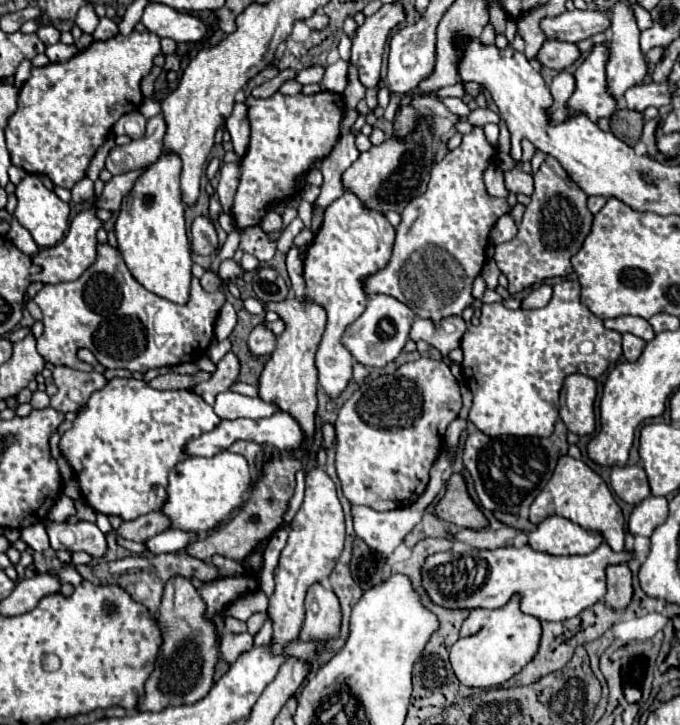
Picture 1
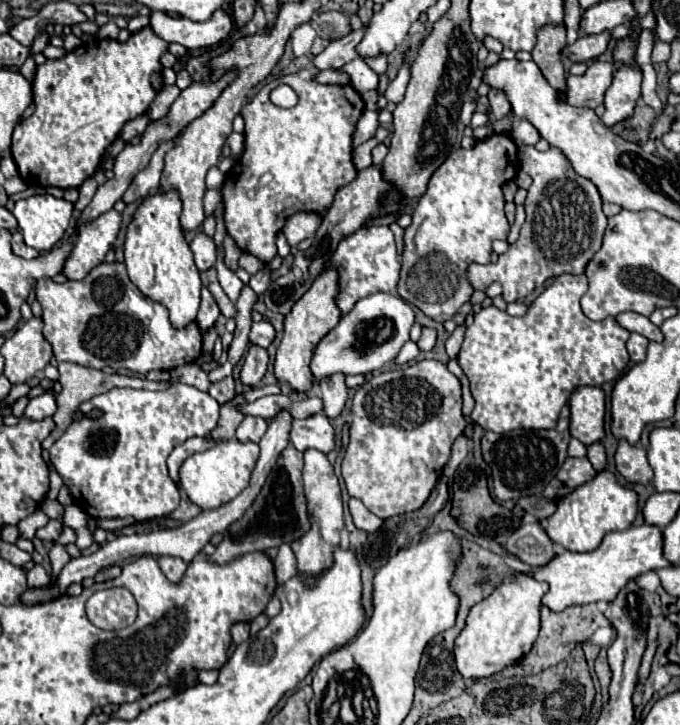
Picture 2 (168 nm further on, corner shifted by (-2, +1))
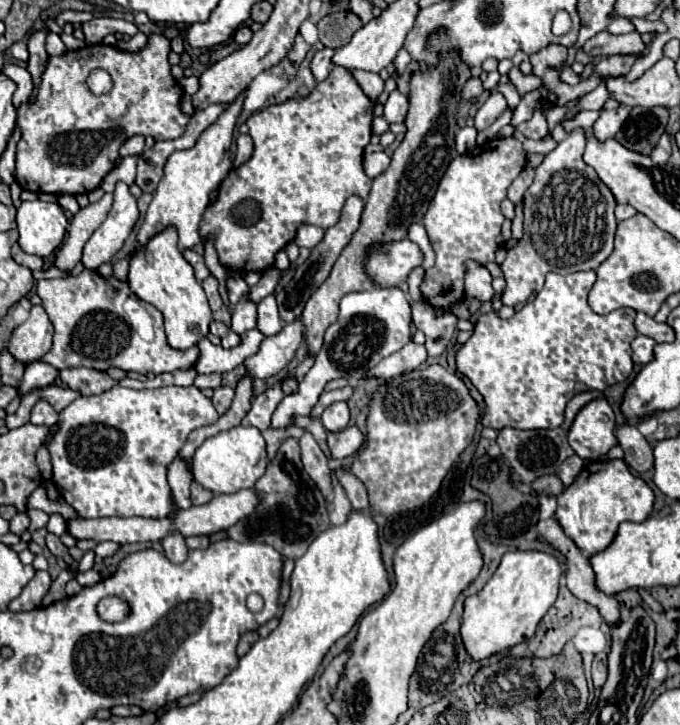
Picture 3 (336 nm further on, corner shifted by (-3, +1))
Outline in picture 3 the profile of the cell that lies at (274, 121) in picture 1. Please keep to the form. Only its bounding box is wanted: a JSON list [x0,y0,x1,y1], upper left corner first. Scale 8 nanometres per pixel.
[199,66,373,271]

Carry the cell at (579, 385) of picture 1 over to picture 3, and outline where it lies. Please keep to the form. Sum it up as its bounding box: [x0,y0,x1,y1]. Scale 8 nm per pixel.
[569,399,617,461]

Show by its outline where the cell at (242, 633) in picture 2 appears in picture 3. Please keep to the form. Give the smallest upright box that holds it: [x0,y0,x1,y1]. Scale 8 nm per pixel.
[237,631,259,657]

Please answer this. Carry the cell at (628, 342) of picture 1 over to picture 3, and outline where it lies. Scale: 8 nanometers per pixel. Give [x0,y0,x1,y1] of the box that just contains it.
[631,335,655,365]

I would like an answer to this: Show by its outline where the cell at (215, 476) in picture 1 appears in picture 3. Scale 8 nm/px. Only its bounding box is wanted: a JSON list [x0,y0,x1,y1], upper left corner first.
[193,425,265,493]

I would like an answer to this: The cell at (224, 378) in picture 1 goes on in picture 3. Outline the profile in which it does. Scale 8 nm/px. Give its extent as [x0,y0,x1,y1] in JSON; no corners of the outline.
[213,387,235,415]

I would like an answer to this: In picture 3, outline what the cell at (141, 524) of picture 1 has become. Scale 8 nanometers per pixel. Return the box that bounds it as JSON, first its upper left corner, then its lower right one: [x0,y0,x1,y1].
[191,481,213,505]

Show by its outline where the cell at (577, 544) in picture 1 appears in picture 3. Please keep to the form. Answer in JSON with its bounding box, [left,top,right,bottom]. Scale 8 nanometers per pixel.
[555,459,653,555]

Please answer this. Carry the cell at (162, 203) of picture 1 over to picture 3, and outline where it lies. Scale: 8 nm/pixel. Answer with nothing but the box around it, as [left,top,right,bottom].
[129,227,213,351]

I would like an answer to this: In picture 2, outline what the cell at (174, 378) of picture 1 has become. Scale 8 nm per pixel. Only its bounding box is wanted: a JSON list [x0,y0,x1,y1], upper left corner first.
[42,363,172,449]

